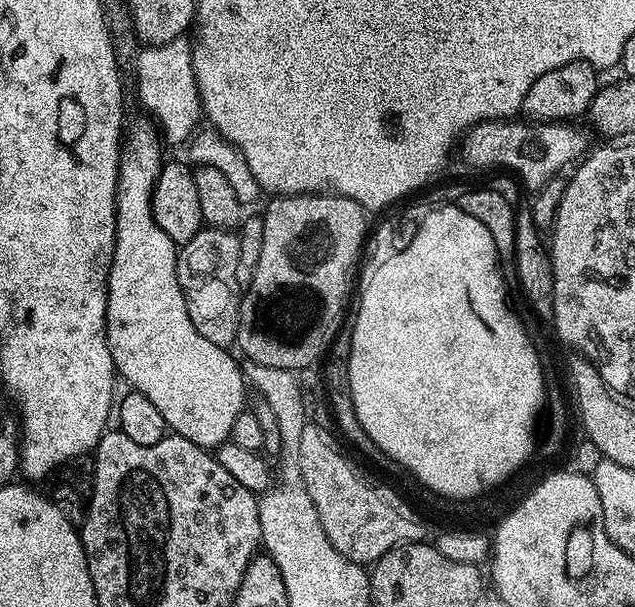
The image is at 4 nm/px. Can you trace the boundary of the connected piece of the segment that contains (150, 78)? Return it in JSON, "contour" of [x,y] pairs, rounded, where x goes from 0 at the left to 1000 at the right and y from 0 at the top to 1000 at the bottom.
{"contour":[[[285,63],[260,72],[241,72],[228,77],[225,84],[214,99],[214,145],[220,165],[239,183],[257,229],[263,236],[266,231],[271,237],[288,239],[310,216],[315,204],[312,201],[318,198],[315,157],[302,107],[301,71]]]}

